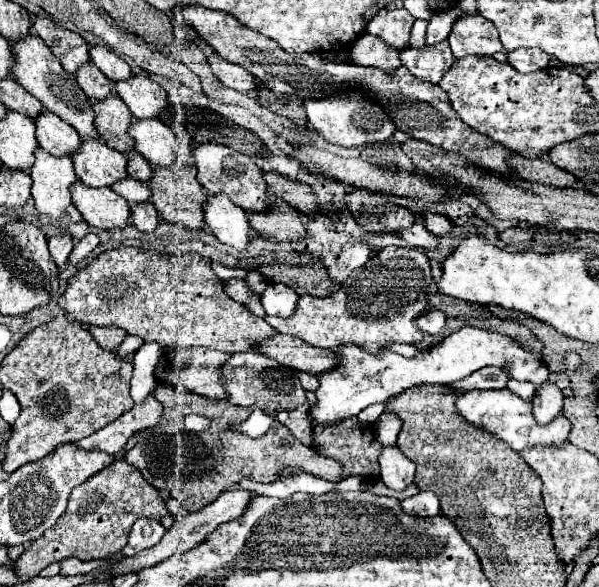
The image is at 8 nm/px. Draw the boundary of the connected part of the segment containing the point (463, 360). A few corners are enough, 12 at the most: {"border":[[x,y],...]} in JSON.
{"border":[[471,326],[417,358],[341,346],[319,378],[313,426],[333,426],[417,384],[483,366],[543,384],[547,366]]}

